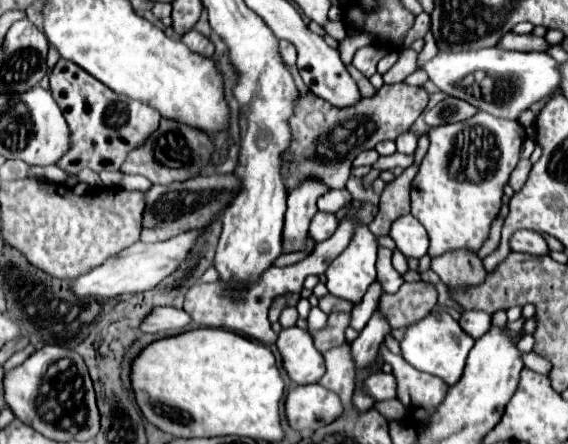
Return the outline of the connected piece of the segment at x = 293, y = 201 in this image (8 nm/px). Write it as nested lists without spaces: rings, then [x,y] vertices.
[[[305,176],[299,184],[289,192],[287,198],[287,214],[285,214],[285,228],[283,228],[283,252],[303,250],[305,236],[309,230],[309,222],[317,212],[317,198],[329,192],[331,188],[317,180],[317,176]]]

